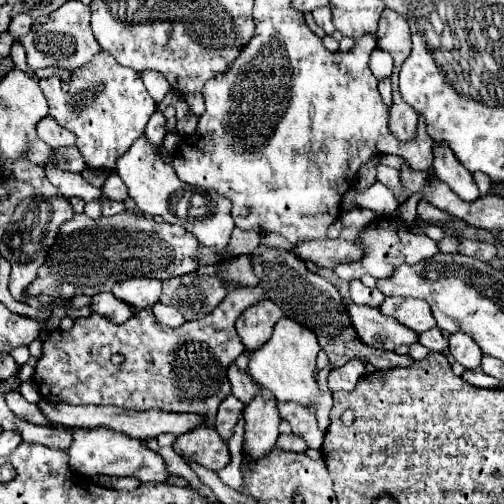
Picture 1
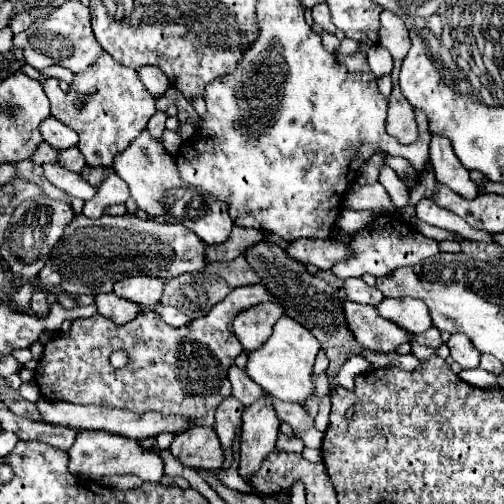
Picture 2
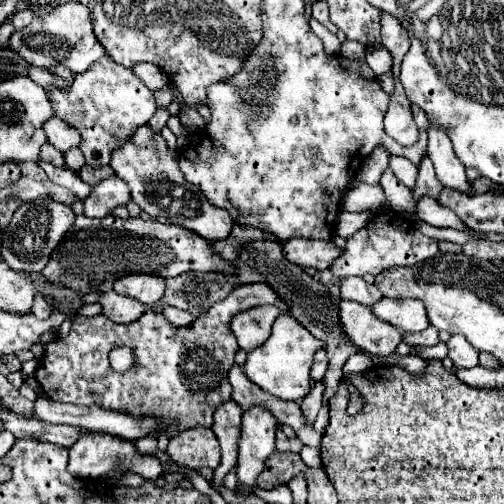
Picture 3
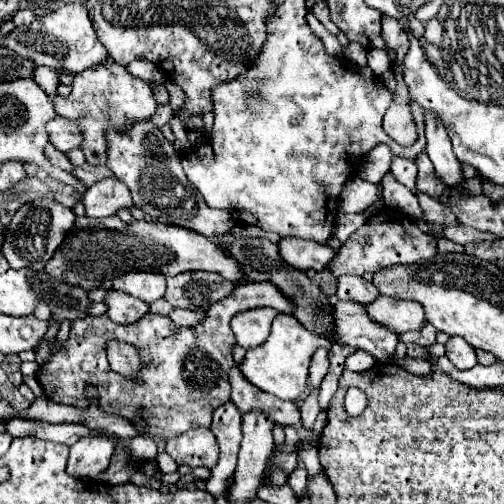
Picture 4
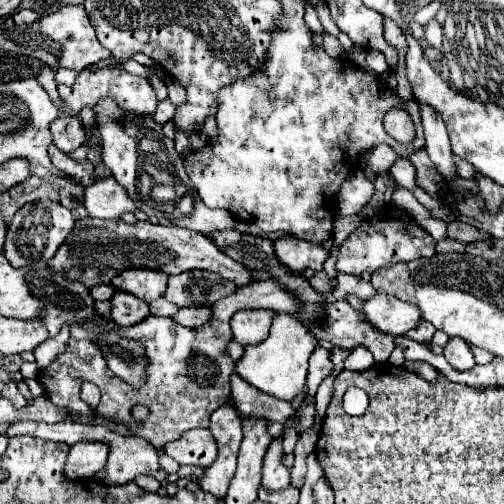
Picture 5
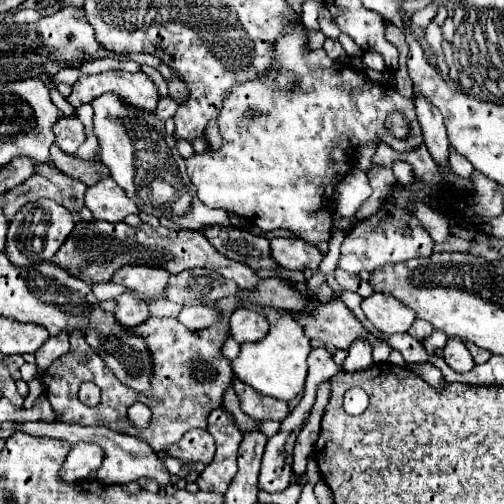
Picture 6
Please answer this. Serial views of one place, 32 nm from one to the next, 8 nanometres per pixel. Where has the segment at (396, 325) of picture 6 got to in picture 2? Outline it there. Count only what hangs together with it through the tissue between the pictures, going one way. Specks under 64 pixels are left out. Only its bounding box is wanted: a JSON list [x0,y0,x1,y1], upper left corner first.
[376,298,432,334]

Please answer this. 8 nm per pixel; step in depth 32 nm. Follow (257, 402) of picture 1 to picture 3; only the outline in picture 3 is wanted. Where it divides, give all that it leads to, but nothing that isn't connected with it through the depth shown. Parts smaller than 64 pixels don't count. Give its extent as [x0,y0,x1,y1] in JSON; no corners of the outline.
[236,406,278,496]

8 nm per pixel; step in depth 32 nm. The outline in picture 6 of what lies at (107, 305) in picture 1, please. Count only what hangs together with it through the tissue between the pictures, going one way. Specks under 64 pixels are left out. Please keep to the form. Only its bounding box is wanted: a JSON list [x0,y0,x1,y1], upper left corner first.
[114,294,150,326]

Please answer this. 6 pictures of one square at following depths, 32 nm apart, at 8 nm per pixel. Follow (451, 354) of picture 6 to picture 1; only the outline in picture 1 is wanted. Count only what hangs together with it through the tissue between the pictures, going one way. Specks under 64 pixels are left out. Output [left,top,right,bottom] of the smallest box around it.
[450,332,482,370]

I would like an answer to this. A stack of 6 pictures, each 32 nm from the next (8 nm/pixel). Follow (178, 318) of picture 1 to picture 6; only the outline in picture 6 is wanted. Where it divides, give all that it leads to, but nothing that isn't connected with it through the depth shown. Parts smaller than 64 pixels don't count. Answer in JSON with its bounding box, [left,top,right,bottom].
[178,306,216,330]

